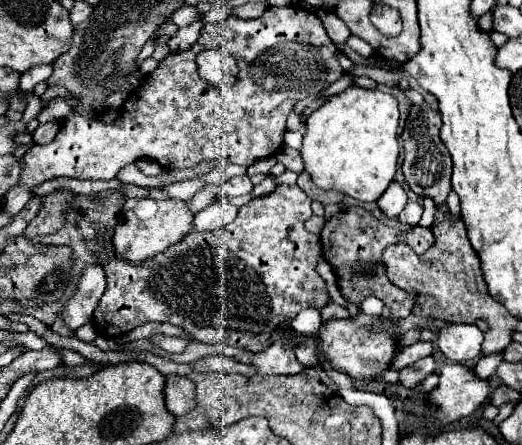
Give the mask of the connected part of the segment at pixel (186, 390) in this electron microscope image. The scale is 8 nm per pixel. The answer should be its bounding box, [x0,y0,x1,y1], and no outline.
[165,377,195,417]

